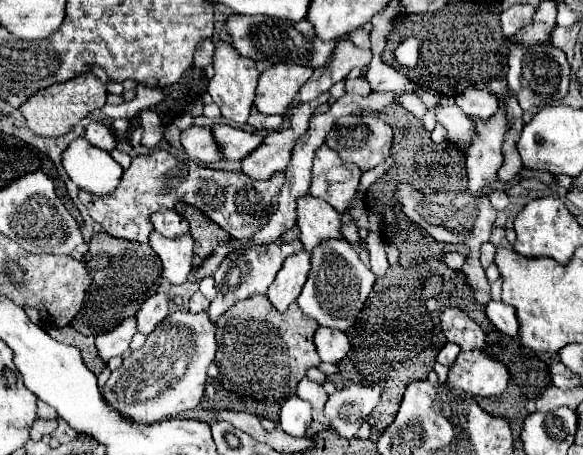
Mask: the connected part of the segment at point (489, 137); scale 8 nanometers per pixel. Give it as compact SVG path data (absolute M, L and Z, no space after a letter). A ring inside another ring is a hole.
M498 111L492 119L476 119L478 137L466 151L466 171L468 171L468 189L474 195L480 195L484 185L498 181L498 167L502 165L502 141L506 133L504 111Z

